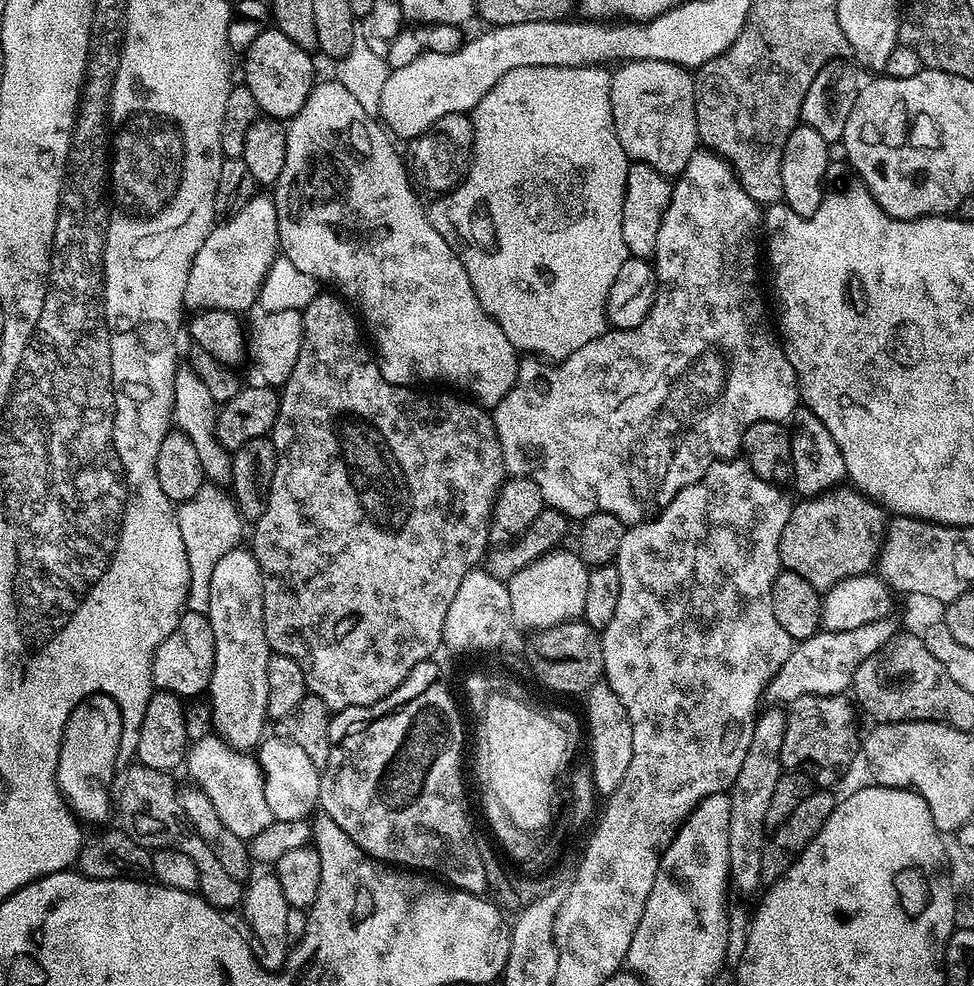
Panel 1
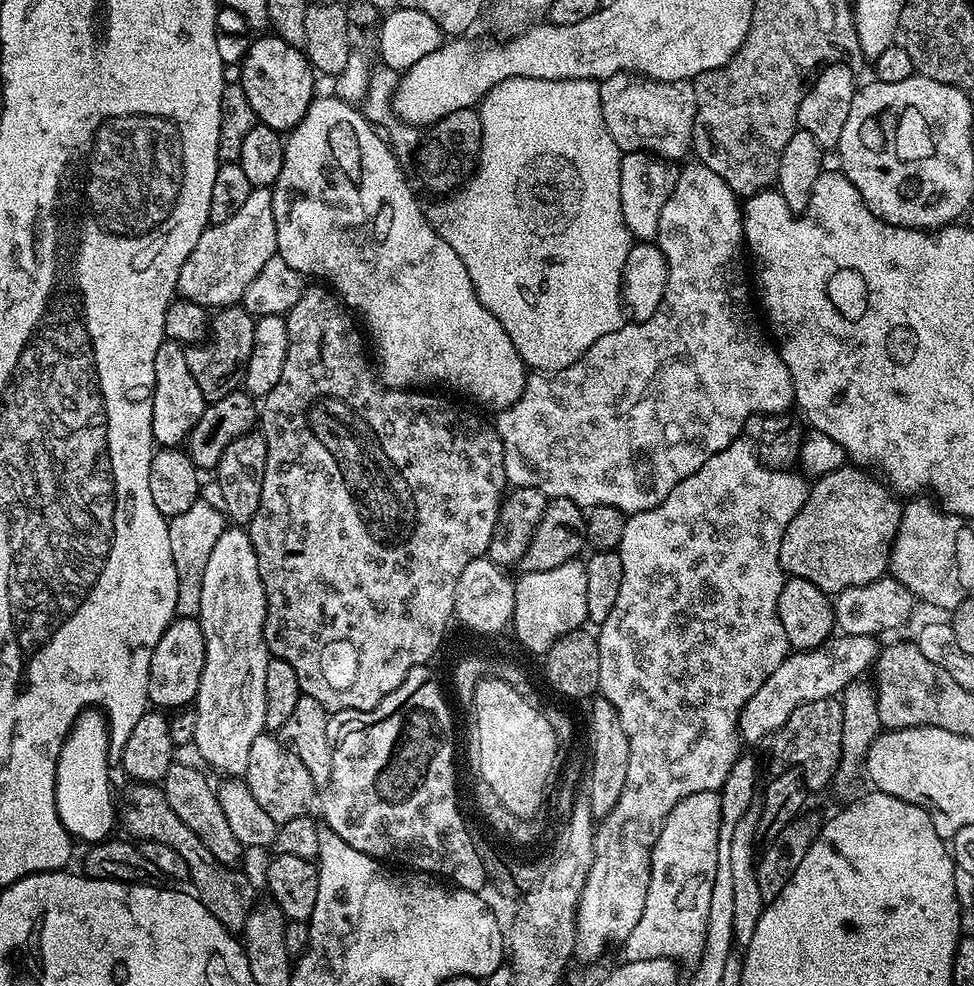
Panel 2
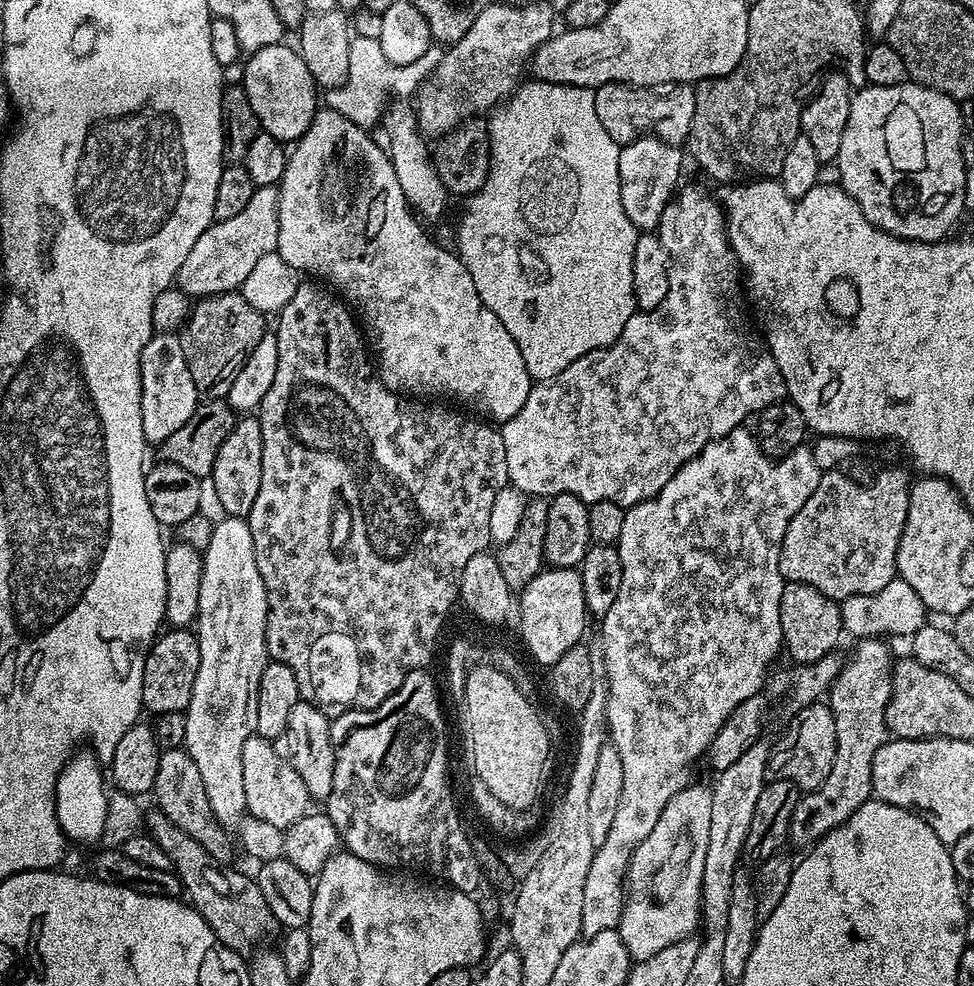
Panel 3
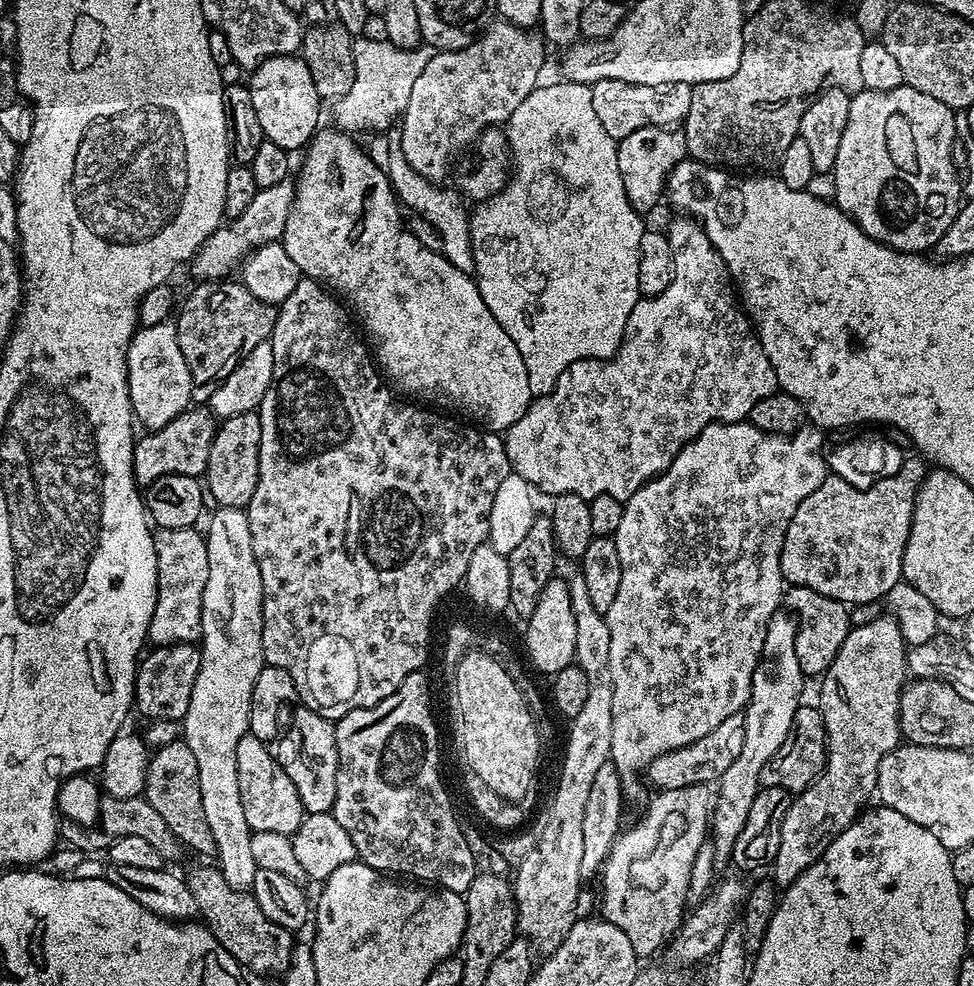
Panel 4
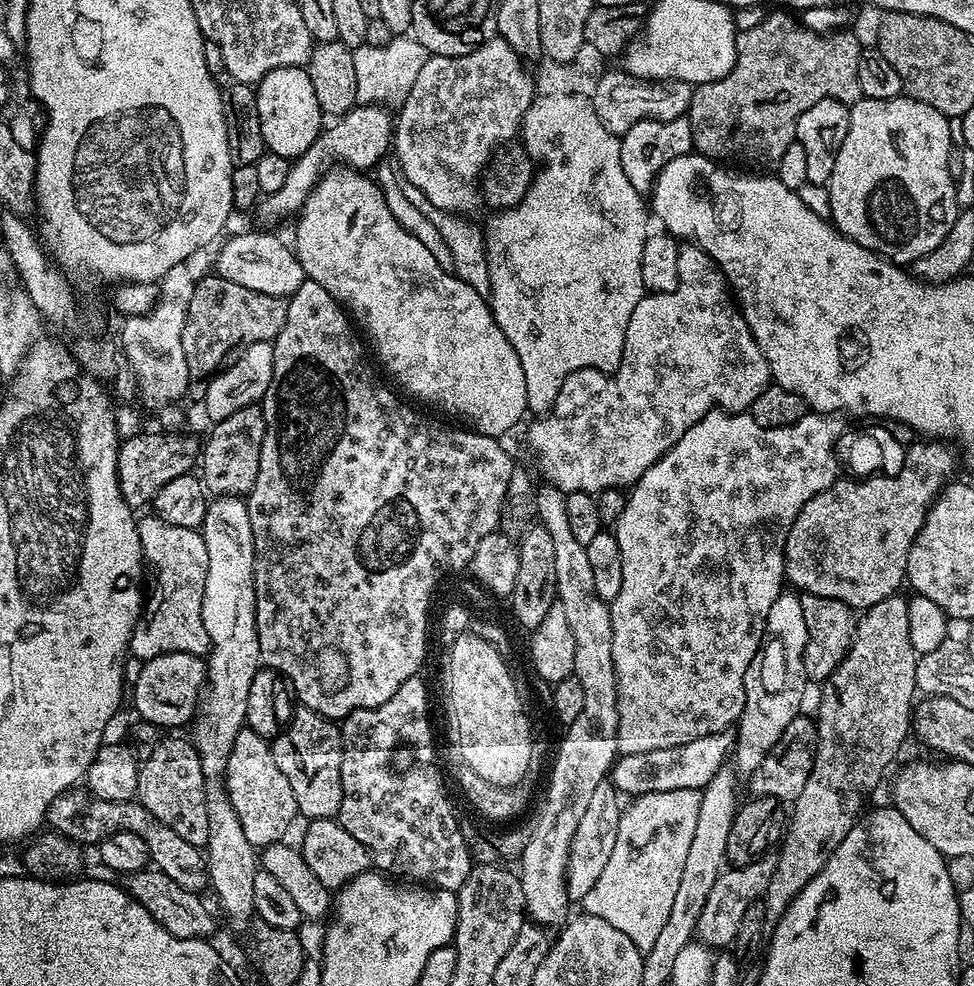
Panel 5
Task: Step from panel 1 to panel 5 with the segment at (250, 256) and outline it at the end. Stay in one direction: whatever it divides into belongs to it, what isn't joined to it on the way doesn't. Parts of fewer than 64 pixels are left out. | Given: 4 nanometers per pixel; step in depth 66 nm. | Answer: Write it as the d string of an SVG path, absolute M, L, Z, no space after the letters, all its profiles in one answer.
M357 105L340 116L335 122L332 122L329 128L327 125L321 131L320 137L312 143L310 150L306 150L301 156L291 161L290 174L286 174L284 185L279 190L267 193L260 203L256 205L254 216L257 216L264 223L261 225L272 226L268 224L276 224L279 220L286 219L287 216L293 215L292 217L295 217L303 209L306 198L315 190L317 182L320 181L321 176L326 171L326 165L329 163L329 161L327 162L328 152L330 155L340 159L337 161L340 161L343 165L355 168L357 171L364 172L373 169L387 155L385 152L387 149L388 151L391 149L394 140L394 118L392 114L389 115L387 112L389 111L383 105Z

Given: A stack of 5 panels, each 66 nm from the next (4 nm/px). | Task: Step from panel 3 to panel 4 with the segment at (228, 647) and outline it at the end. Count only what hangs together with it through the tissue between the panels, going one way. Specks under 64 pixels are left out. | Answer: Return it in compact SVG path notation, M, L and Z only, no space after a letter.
M221 508L215 509L212 521L208 524L206 539L208 541L208 557L210 558L210 574L206 578L206 590L202 594L202 634L198 641L200 649L200 669L198 678L194 678L194 694L190 694L190 706L186 710L182 721L182 739L190 746L190 751L194 753L194 762L198 762L198 786L202 786L202 810L206 814L206 822L210 825L210 834L214 834L215 863L218 865L220 873L230 882L232 889L248 890L254 882L254 874L257 867L250 850L250 838L252 829L246 822L246 813L242 811L242 794L238 790L238 742L248 735L248 723L250 722L250 698L254 694L254 682L258 682L258 674L266 666L264 663L264 651L262 650L262 630L264 629L264 619L262 618L262 574L258 570L258 562L254 558L254 546L250 542L250 522L248 513L243 508Z

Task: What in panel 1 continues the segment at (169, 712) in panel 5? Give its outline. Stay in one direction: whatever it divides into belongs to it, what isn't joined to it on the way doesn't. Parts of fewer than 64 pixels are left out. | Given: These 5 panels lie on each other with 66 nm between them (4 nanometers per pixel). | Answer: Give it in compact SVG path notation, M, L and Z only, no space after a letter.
M185 611L180 621L166 634L152 656L152 687L161 692L172 692L181 698L196 698L210 682L214 658L214 636L210 622L203 612Z

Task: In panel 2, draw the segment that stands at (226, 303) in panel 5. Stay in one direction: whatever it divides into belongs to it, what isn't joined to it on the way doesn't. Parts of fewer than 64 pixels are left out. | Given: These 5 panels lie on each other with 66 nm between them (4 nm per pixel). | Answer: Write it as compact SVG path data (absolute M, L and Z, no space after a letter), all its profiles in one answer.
M229 306L211 317L210 331L203 342L192 342L184 348L186 366L190 366L190 374L194 374L194 382L198 382L198 390L202 390L205 401L226 398L226 394L241 387L244 368L254 346L255 329L256 320L243 306Z

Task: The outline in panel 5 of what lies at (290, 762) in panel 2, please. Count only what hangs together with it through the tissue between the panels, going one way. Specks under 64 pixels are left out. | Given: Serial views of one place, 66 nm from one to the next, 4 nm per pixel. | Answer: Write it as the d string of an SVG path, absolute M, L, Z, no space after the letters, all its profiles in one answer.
M247 726L234 738L222 787L228 794L230 806L234 806L234 814L238 814L238 822L242 822L242 834L246 834L255 848L263 850L269 844L279 844L287 837L284 835L292 819L298 816L294 790L290 790L286 774L282 774L282 770L278 770L278 762L274 762L271 743L265 737L254 734L254 730Z

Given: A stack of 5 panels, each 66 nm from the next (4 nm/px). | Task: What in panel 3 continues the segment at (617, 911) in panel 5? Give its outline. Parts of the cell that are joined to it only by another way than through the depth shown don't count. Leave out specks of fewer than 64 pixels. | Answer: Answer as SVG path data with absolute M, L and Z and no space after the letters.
M693 782L683 788L662 810L662 816L654 825L654 830L634 850L626 873L626 895L624 909L620 915L618 931L633 958L647 958L674 946L680 940L693 935L702 920L700 911L700 891L702 890L702 870L706 866L706 842L710 842L710 798L711 787L706 783Z

